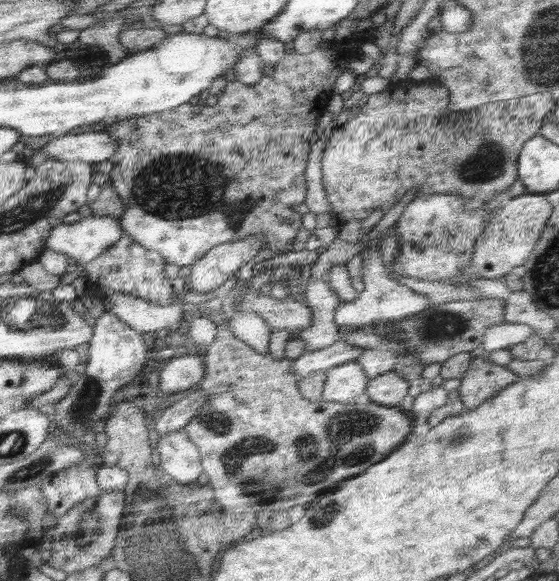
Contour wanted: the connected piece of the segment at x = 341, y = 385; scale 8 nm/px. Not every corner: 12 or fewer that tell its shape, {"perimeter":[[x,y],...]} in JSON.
{"perimeter":[[363,366],[327,370],[321,399],[352,403],[370,381]]}

